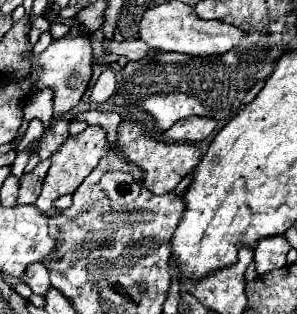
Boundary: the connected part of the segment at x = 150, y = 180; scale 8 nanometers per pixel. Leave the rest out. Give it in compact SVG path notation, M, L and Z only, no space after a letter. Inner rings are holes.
M121 122L121 126L119 126L119 146L121 146L121 154L145 172L145 186L153 194L173 192L175 186L191 170L195 170L195 166L201 160L201 150L195 144L171 144L171 142L155 140L143 130L141 124L133 124L133 122Z

